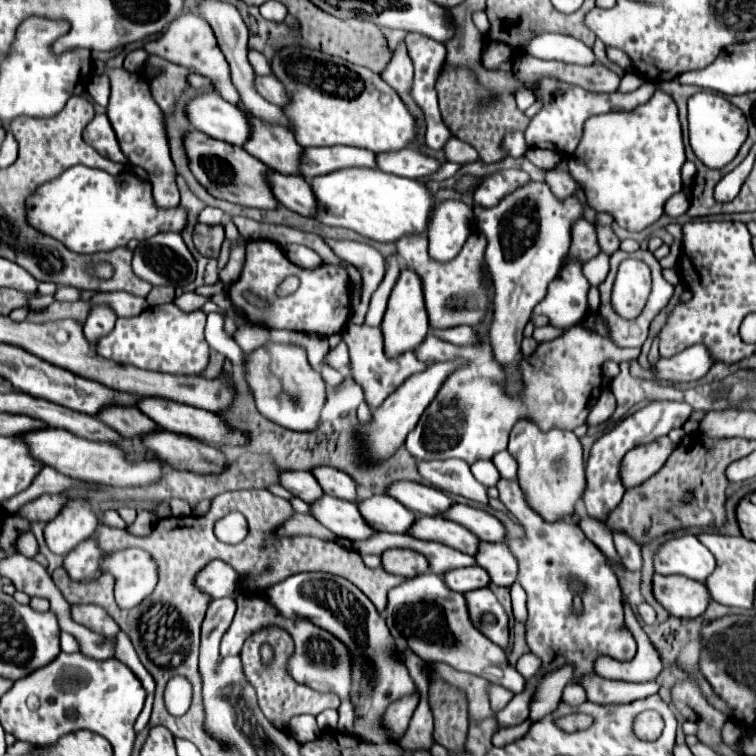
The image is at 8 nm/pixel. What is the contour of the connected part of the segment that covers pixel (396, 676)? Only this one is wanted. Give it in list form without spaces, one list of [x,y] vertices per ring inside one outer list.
[[[307,572],[295,574],[287,580],[271,586],[267,590],[269,602],[287,618],[307,618],[319,628],[335,634],[343,640],[353,654],[353,688],[351,698],[355,702],[357,712],[361,712],[361,720],[355,720],[355,734],[369,738],[375,744],[383,744],[387,740],[385,732],[375,724],[383,714],[389,702],[401,698],[409,692],[415,692],[415,684],[409,678],[409,672],[403,662],[393,656],[393,638],[385,624],[385,618],[377,612],[377,608],[361,594],[349,580],[323,572]]]

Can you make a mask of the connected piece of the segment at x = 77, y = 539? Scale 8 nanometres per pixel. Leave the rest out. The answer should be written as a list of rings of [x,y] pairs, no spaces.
[[[69,500],[55,520],[45,526],[45,542],[53,554],[69,554],[93,536],[97,516],[85,500]]]

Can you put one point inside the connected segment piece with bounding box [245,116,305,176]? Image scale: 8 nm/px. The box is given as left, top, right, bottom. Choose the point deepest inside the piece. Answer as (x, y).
(277, 147)

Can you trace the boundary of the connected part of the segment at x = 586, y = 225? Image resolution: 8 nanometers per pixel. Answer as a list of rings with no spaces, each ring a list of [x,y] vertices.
[[[579,220],[573,224],[573,242],[571,242],[571,250],[569,250],[569,258],[577,258],[577,260],[591,260],[593,256],[597,256],[601,252],[599,248],[599,240],[597,240],[597,228],[593,222],[587,220]]]

